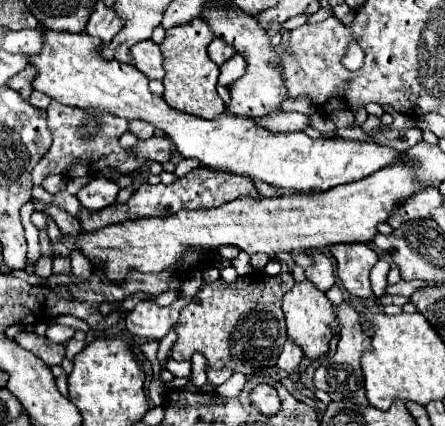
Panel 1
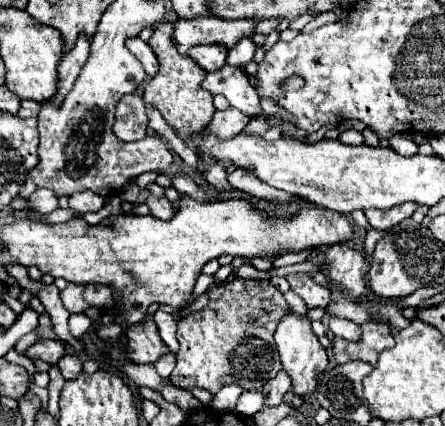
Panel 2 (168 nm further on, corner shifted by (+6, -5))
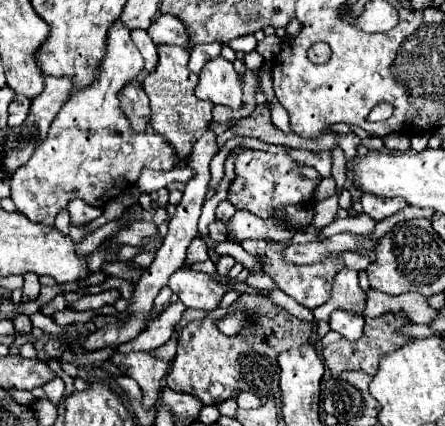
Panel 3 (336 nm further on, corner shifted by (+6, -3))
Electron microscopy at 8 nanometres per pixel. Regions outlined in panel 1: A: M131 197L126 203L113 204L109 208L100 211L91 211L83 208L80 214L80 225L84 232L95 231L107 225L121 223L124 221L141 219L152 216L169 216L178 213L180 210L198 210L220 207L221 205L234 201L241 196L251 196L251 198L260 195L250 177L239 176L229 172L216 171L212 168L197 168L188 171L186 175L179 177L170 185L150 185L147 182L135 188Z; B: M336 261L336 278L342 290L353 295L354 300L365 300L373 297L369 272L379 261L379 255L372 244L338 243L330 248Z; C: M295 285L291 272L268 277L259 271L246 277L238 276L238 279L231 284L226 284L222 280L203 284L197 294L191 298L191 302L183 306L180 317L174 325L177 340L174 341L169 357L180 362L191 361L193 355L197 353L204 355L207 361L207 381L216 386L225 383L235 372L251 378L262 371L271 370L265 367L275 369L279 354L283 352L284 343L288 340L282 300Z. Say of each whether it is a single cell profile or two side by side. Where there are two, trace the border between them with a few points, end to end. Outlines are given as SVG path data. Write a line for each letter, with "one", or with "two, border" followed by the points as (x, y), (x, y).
A: one
B: one
C: one

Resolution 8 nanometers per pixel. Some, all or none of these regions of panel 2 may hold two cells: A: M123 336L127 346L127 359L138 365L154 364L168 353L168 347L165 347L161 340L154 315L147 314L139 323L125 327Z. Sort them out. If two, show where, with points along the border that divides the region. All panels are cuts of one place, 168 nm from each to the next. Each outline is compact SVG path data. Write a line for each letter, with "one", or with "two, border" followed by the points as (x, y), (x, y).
A: one

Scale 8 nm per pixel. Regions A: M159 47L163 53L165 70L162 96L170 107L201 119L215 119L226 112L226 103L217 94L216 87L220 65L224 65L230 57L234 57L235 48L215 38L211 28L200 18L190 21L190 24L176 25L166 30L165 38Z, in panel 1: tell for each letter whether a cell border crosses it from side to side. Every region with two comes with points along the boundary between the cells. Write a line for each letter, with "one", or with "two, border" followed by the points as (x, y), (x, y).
A: two, border (215, 38), (207, 46), (206, 50), (208, 56), (219, 66)

